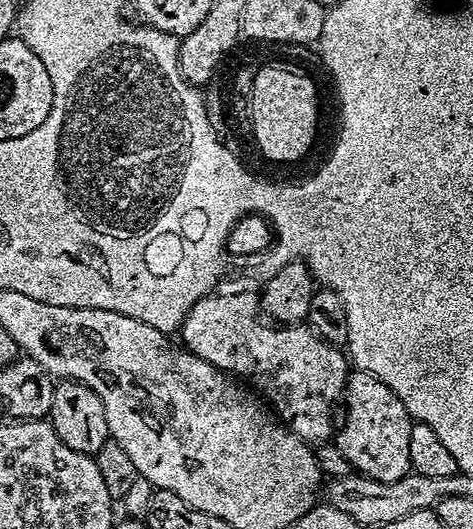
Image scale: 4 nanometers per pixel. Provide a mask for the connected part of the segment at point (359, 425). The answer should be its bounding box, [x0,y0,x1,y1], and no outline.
[335,371,415,483]

